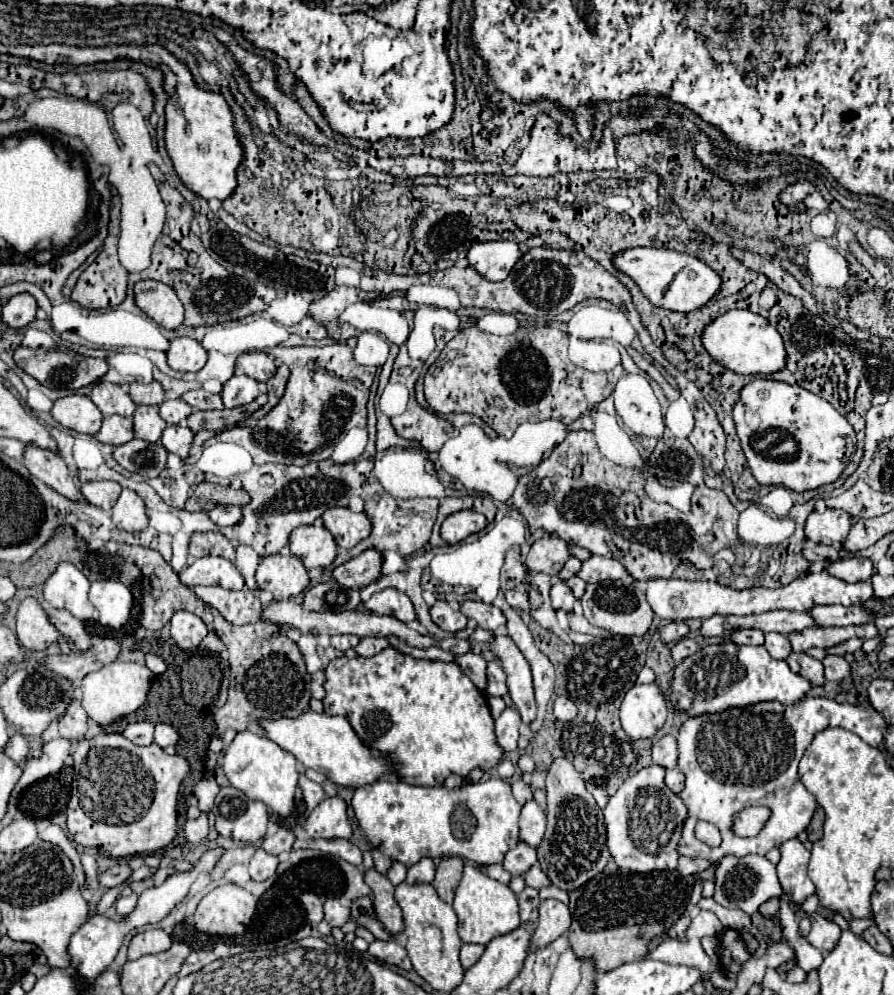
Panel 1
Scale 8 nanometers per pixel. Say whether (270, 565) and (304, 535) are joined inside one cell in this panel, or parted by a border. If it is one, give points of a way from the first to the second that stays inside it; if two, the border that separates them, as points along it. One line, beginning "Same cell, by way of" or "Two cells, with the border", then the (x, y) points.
Two cells, with the border (291, 555), (299, 558), (299, 560), (303, 562), (305, 568), (308, 571)

